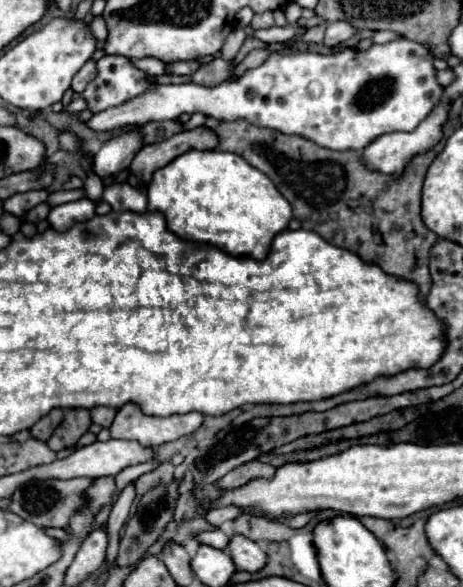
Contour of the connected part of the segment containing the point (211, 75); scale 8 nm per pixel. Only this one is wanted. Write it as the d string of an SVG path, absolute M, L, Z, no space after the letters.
M215 56L213 60L201 64L191 74L191 80L195 84L201 84L201 86L217 86L217 84L225 82L231 76L233 68L235 68L235 64L231 60L223 60L221 56Z

